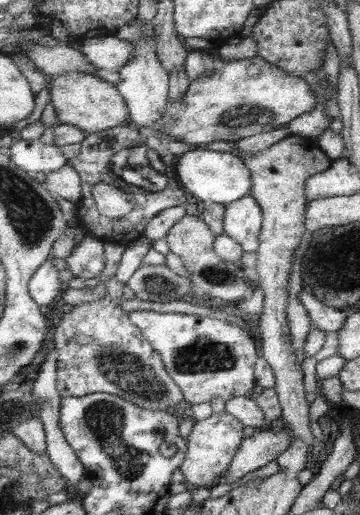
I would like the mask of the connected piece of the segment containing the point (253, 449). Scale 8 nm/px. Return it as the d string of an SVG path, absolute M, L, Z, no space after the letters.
M270 427L266 431L256 431L251 437L246 437L241 450L230 465L229 473L222 479L226 484L240 481L244 475L266 467L271 461L277 461L282 453L292 446L292 437L286 428L276 433Z

